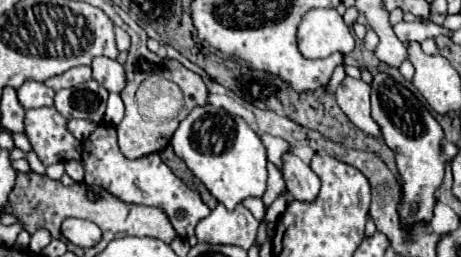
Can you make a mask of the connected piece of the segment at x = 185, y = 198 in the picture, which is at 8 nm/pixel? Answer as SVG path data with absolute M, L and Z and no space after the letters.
M100 123L96 131L84 141L82 145L82 163L86 169L84 183L86 185L100 185L114 197L118 197L124 203L138 203L138 205L152 205L162 209L168 217L170 223L174 225L176 233L182 239L188 239L194 235L194 227L200 219L210 215L210 209L204 205L200 195L192 191L182 179L178 179L166 163L162 163L158 153L146 155L142 159L130 161L126 159L116 141L116 129L114 125Z

